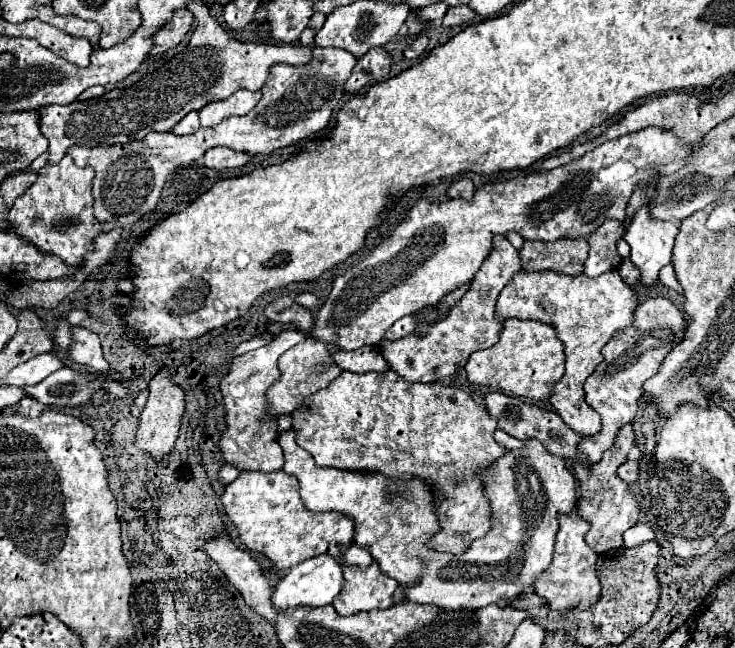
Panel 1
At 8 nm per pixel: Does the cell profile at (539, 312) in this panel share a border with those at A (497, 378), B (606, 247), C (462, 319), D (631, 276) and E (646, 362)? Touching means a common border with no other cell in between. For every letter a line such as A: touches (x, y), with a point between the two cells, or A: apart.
A: touches (556, 336)
B: touches (599, 274)
C: touches (500, 293)
D: touches (623, 280)
E: touches (594, 369)

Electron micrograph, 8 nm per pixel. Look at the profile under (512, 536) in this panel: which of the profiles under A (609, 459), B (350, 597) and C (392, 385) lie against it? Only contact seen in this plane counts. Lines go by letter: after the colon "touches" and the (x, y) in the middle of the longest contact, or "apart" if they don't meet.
A: touches (576, 483)
B: touches (386, 574)
C: touches (423, 479)

